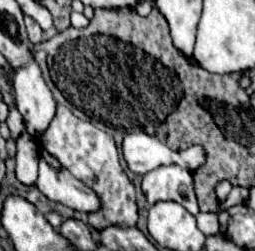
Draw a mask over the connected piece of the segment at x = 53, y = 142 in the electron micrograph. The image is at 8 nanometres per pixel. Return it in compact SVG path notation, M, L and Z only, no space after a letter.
M57 106L57 116L53 118L51 126L39 140L47 148L47 152L51 152L63 164L63 168L67 168L77 180L87 184L99 196L101 200L99 212L89 214L89 224L95 230L103 230L107 228L107 224L115 224L121 228L137 224L135 188L129 182L125 170L121 168L115 140L107 132L95 128L87 120L79 120L65 106Z

